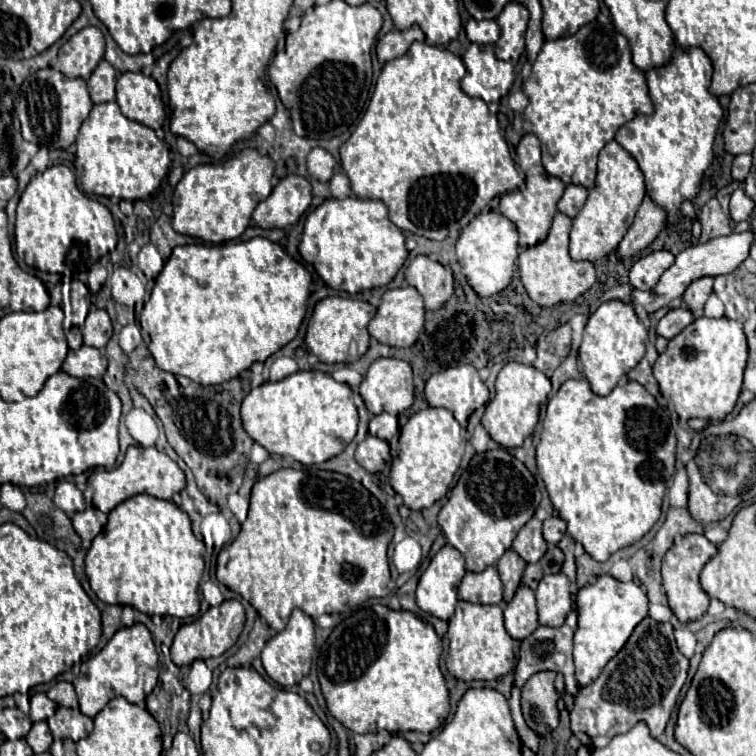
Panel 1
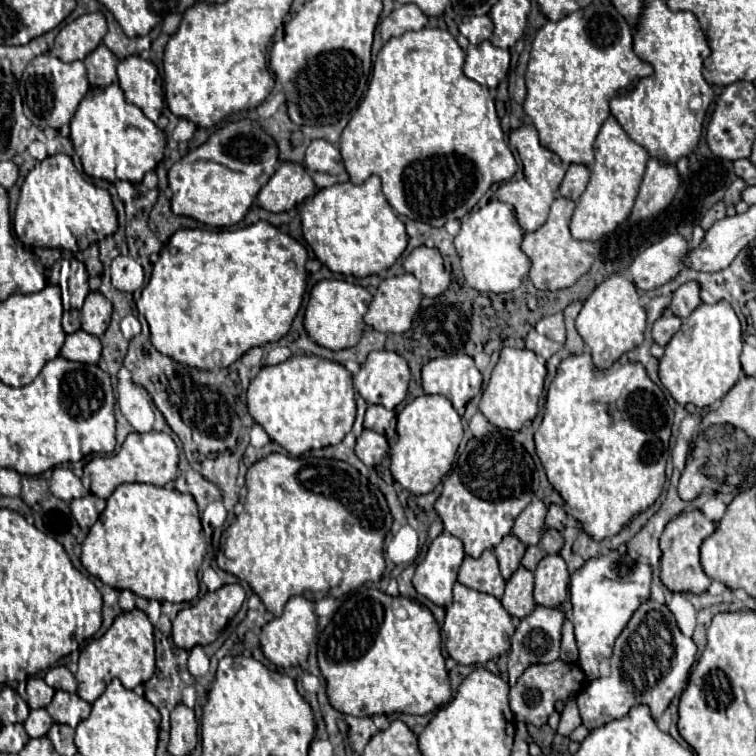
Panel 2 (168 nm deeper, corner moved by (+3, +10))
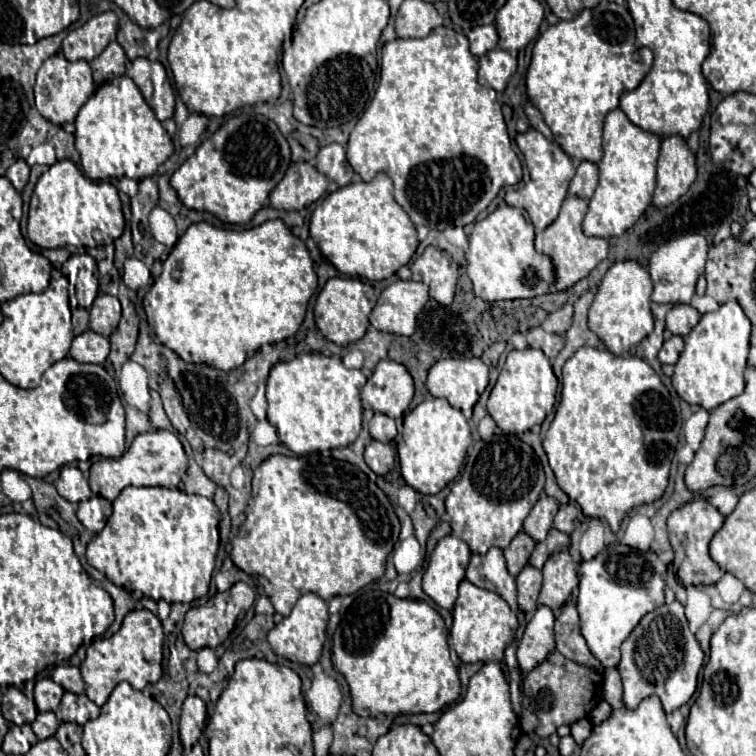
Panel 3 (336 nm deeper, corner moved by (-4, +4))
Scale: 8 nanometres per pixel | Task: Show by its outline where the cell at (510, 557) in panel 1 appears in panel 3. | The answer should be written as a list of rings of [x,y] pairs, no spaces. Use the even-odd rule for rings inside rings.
[[[518,532],[514,536],[514,540],[510,542],[510,546],[504,550],[508,572],[512,576],[516,576],[528,564],[528,558],[530,558],[534,546],[536,546],[536,542],[526,532]]]

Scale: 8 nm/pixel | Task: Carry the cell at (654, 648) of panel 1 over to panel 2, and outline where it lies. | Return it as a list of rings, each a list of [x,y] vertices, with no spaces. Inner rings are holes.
[[[653,600],[645,602],[645,606],[641,606],[637,614],[633,614],[629,626],[625,626],[613,646],[611,674],[607,678],[591,680],[577,694],[577,706],[583,726],[587,730],[595,730],[611,720],[627,716],[627,712],[639,704],[649,706],[651,716],[659,720],[673,696],[685,688],[689,670],[695,662],[695,654],[697,646],[691,638],[679,632],[675,618],[667,610],[667,606],[657,604]]]

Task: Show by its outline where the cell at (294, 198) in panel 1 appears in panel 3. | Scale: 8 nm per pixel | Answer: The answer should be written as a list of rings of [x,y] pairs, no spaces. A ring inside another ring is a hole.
[[[308,162],[290,164],[282,182],[270,194],[270,206],[278,210],[302,210],[316,202],[328,188],[328,176]]]

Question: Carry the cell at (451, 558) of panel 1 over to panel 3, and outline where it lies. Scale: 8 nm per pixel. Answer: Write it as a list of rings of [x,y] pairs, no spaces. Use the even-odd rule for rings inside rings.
[[[444,536],[436,544],[422,578],[422,588],[438,606],[454,608],[458,584],[464,580],[470,554],[468,544],[456,536]]]

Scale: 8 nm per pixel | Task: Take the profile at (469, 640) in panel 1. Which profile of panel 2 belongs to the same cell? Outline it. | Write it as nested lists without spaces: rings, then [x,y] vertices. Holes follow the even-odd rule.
[[[463,584],[453,586],[453,604],[447,608],[443,632],[447,636],[445,648],[449,656],[459,664],[485,664],[493,658],[499,658],[509,652],[511,648],[511,636],[515,632],[515,626],[511,622],[511,616],[505,612],[501,602],[489,594],[471,590]]]

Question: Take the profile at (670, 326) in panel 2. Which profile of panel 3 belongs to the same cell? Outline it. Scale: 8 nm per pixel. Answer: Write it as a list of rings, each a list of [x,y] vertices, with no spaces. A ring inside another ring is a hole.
[[[670,336],[670,338],[664,342],[664,346],[662,346],[660,354],[658,354],[658,360],[660,360],[662,364],[676,364],[682,348],[684,348],[684,340],[682,340],[680,336]]]

